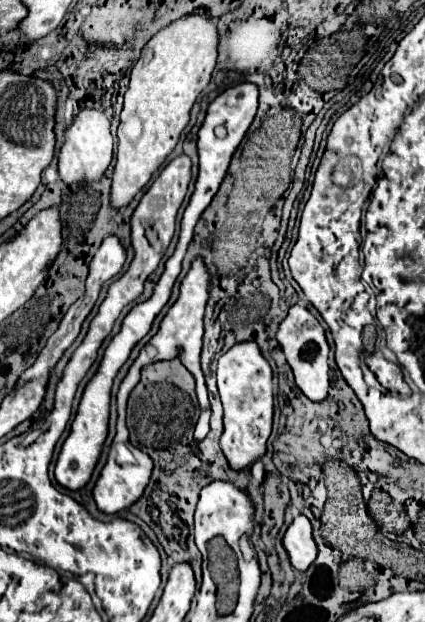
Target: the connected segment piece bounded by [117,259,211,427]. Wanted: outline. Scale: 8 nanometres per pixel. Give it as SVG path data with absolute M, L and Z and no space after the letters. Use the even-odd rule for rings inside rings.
M197 259L187 277L183 279L181 283L181 293L179 293L179 299L177 303L167 311L167 315L163 317L161 321L161 327L157 331L155 337L151 337L151 341L141 349L139 357L133 361L129 373L125 375L121 387L119 387L119 393L117 393L117 409L119 409L119 419L117 419L117 427L125 427L125 407L127 407L127 397L131 393L131 389L139 383L139 373L141 373L141 367L149 365L149 363L155 363L155 361L167 361L167 359L179 359L187 371L191 371L191 375L195 377L197 381L197 397L199 397L199 405L201 405L201 411L209 409L209 399L207 399L207 387L205 387L205 377L203 377L203 371L201 371L201 365L199 365L199 355L201 355L201 347L203 347L203 313L205 313L205 305L207 305L207 299L209 299L209 271L207 267L201 263L201 259Z

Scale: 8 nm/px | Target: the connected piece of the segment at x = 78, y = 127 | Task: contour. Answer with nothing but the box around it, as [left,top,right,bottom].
[59,109,113,183]

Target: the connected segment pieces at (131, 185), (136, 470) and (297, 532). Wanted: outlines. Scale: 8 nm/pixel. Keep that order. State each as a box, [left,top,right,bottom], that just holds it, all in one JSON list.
[[109,15,219,211],[93,449,153,515],[283,515,317,571]]

